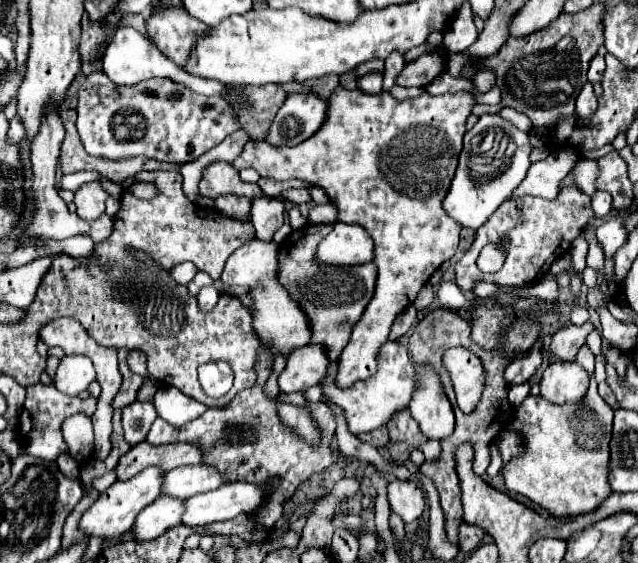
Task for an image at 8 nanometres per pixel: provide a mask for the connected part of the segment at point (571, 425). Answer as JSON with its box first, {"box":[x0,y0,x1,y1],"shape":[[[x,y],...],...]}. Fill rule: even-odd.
{"box":[502,374,614,516],"shape":[[[590,374],[588,394],[580,402],[562,406],[546,402],[542,396],[528,394],[516,408],[510,430],[522,438],[522,454],[502,466],[502,476],[510,492],[520,492],[546,508],[552,516],[586,514],[596,510],[610,494],[608,464],[610,464],[610,434],[614,410],[598,396],[598,382]]]}

